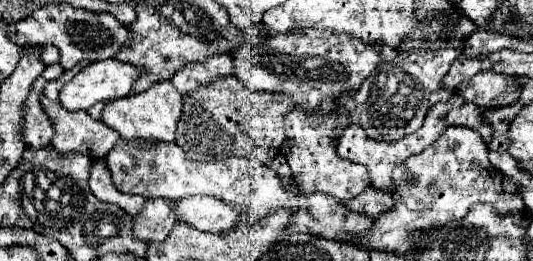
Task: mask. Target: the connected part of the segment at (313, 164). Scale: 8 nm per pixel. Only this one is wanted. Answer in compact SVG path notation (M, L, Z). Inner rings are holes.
M335 100L323 102L321 108L313 114L305 114L303 110L295 108L285 116L287 138L293 140L287 162L289 162L291 170L295 172L299 192L301 192L301 188L309 190L309 194L323 192L323 194L333 196L335 200L347 202L349 198L361 194L369 186L369 174L367 174L365 166L353 164L349 160L341 160L337 156L337 152L335 152L337 140L333 140L333 120L323 116L325 112L329 112L329 108L335 108Z

